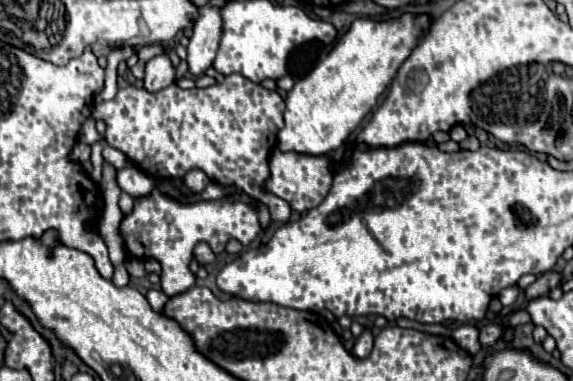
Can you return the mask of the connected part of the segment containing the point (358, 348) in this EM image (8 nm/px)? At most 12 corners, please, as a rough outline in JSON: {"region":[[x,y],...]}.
{"region":[[364,330],[358,338],[352,354],[366,358],[372,350],[370,330]]}

